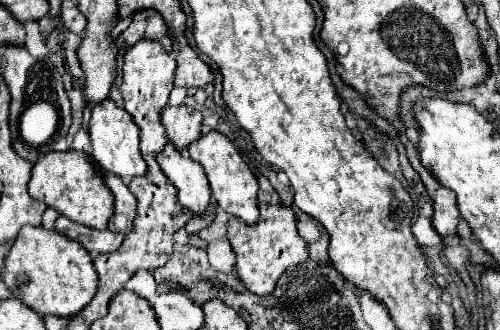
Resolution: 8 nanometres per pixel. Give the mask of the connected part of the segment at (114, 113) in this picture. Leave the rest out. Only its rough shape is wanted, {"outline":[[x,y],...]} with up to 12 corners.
{"outline":[[106,98],[90,108],[90,158],[130,180],[146,174],[140,130]]}

